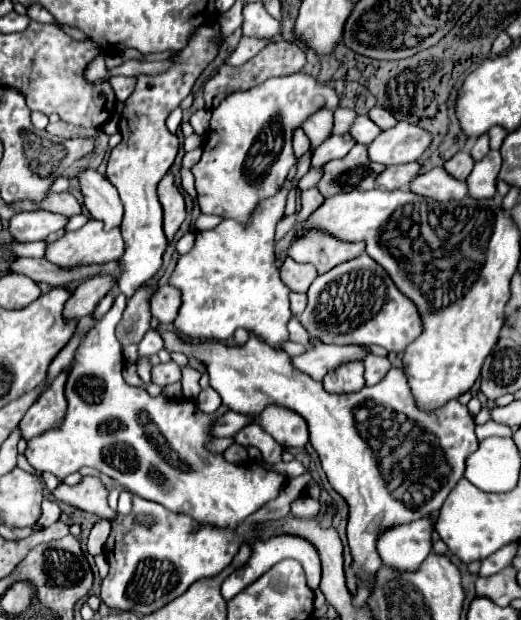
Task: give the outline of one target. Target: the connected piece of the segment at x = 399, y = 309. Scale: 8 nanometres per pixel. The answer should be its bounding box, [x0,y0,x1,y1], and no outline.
[298,254,422,354]

